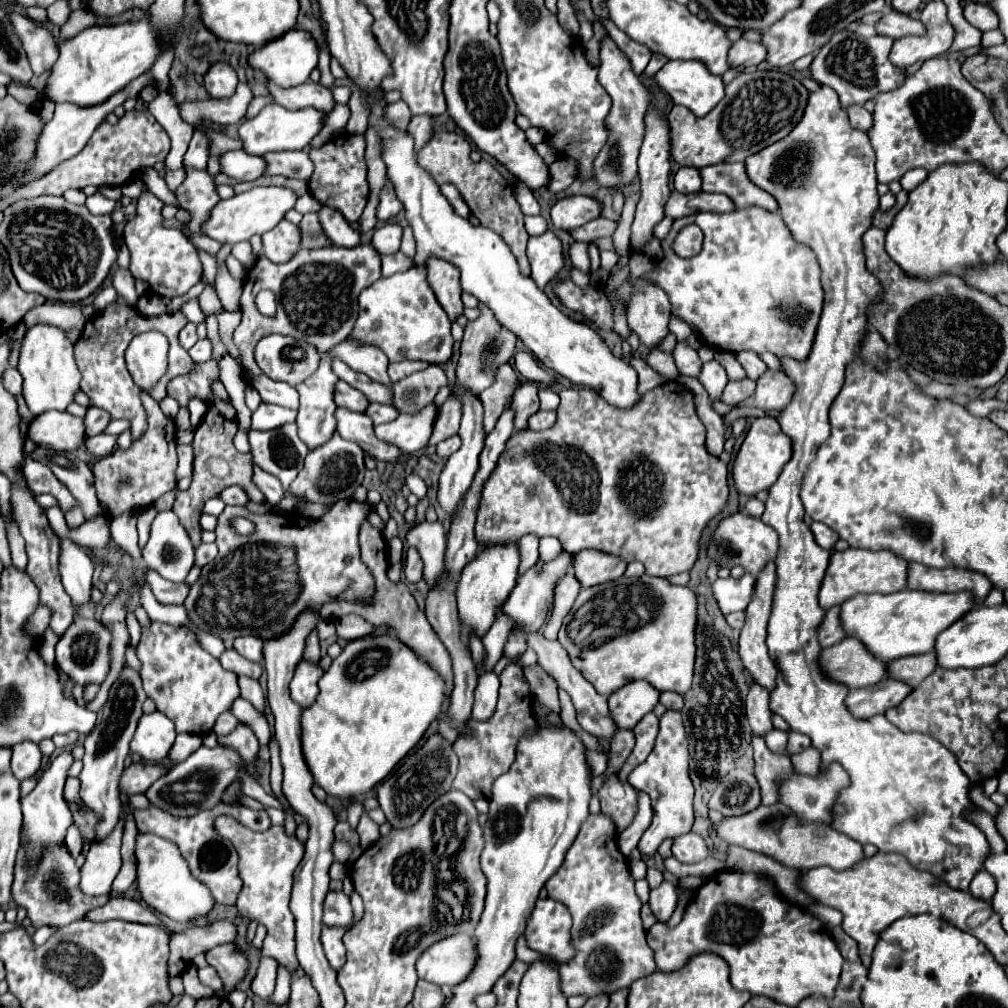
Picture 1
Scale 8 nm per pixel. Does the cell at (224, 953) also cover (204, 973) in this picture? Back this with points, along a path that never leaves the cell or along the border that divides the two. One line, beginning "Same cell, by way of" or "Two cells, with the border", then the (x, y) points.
Two cells, with the border (209, 965), (213, 966), (213, 968), (215, 968), (216, 970), (216, 973), (221, 977), (223, 983), (222, 992)

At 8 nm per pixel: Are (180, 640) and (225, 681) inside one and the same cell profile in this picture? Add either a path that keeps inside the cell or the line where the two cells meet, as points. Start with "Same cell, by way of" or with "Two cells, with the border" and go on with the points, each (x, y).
Same cell, by way of (174, 654), (203, 675), (220, 675)

